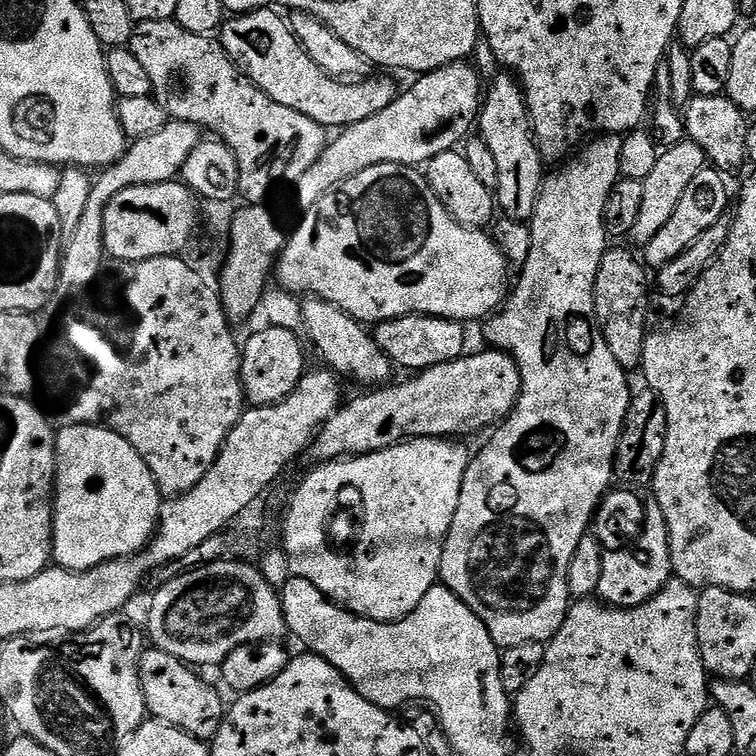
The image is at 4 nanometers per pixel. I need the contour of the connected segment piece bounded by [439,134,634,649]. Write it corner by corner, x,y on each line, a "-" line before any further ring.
597,135
595,138
589,139
571,159
561,163
556,168
557,172
549,171
545,175
530,221
532,245
526,262
519,269
520,281
517,284
515,281
514,287
507,293
502,307
487,317
486,323
483,325
483,327
485,326
484,336
492,343
489,345
514,358
520,371
520,396
510,415
491,433
493,436
489,438
488,445
477,456
475,453
468,461
468,469
462,478
462,494
458,498
458,510
452,519
448,537
444,540
439,579
442,581
443,587
449,588
459,600
466,602
466,606
470,606
470,610
474,610
474,614
478,614
478,618
482,618
486,630
490,630
490,638
494,638
494,642
501,649
513,648
530,640
547,642
556,635
556,631
562,626
570,607
568,594
570,558
574,558
574,550
578,550
578,542
582,542
582,538
589,535
596,509
599,508
600,501
609,491
608,483
614,480
616,446
624,429
628,403
632,401
634,392
633,389
628,389
629,373
622,366
618,366
614,354
610,354
610,346
606,346
606,338
600,333
600,326
596,323
594,282
598,278
600,263
610,244
608,231
604,228
604,207
610,190
615,186
616,181
621,179
619,158
623,145
623,135

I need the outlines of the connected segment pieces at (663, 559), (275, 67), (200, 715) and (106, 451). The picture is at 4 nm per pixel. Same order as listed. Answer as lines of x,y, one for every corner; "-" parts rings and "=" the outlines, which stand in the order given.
653,498
648,503
647,523
636,537
632,548
617,553
604,553
602,578
598,582
598,596
613,608
633,608
644,604
673,579
672,559
668,549
668,527
662,510
=
267,6
225,19
218,32
218,43
237,69
274,102
290,110
298,110
298,114
306,114
306,118
318,122
326,130
343,130
354,122
362,122
362,118
371,118
373,114
378,114
378,110
386,110
386,106
390,106
390,102
394,102
398,95
398,87
396,88
388,74
372,74
356,82
360,84
342,84
346,82
327,74
308,56
307,50
292,31
289,21
283,20
278,13
271,12
=
148,646
145,652
143,649
136,665
147,715
164,724
181,728
197,740
211,741
226,711
226,700
220,697
219,690
211,688
202,677
195,676
192,673
195,671
183,660
155,646
=
69,424
56,432
56,487
52,506
52,554
59,567
84,572
119,556
144,551
160,523
162,493
144,456
113,428
102,424

